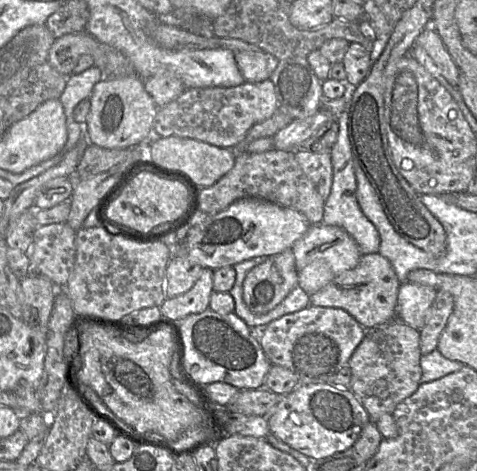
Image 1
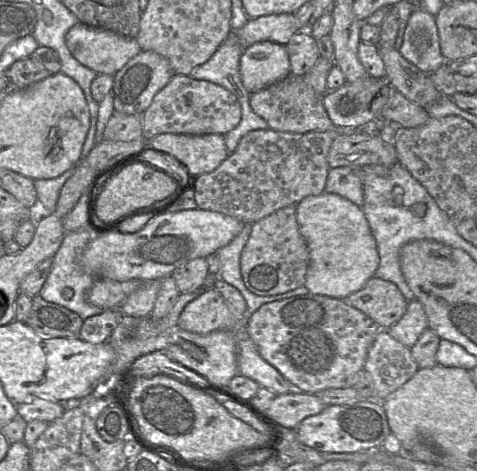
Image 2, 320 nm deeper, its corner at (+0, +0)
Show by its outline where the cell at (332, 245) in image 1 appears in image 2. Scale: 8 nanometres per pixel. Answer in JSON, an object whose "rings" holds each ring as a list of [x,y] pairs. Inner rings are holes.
{"rings":[[[325,191],[302,199],[296,205],[296,220],[310,255],[304,284],[309,293],[345,299],[374,277],[380,258],[363,208]]]}

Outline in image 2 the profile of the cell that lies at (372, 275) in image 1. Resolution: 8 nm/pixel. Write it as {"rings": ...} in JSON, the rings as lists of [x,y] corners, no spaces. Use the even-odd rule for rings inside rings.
{"rings":[[[375,276],[357,292],[342,299],[371,318],[381,329],[388,330],[407,310],[408,301],[392,282]]]}

